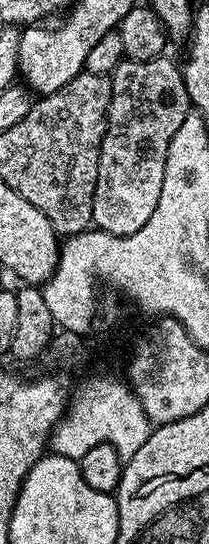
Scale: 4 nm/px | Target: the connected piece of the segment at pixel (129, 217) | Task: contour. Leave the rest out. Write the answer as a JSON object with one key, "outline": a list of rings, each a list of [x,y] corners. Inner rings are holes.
{"outline":[[[169,57],[160,59],[122,59],[111,76],[111,101],[105,110],[105,136],[101,138],[101,152],[97,166],[97,180],[93,186],[92,226],[99,231],[112,235],[130,235],[139,233],[155,205],[159,205],[159,192],[163,190],[163,169],[167,169],[167,149],[171,137],[175,137],[179,125],[191,114],[191,104],[187,97],[185,82],[181,76],[181,67],[173,64]]]}

